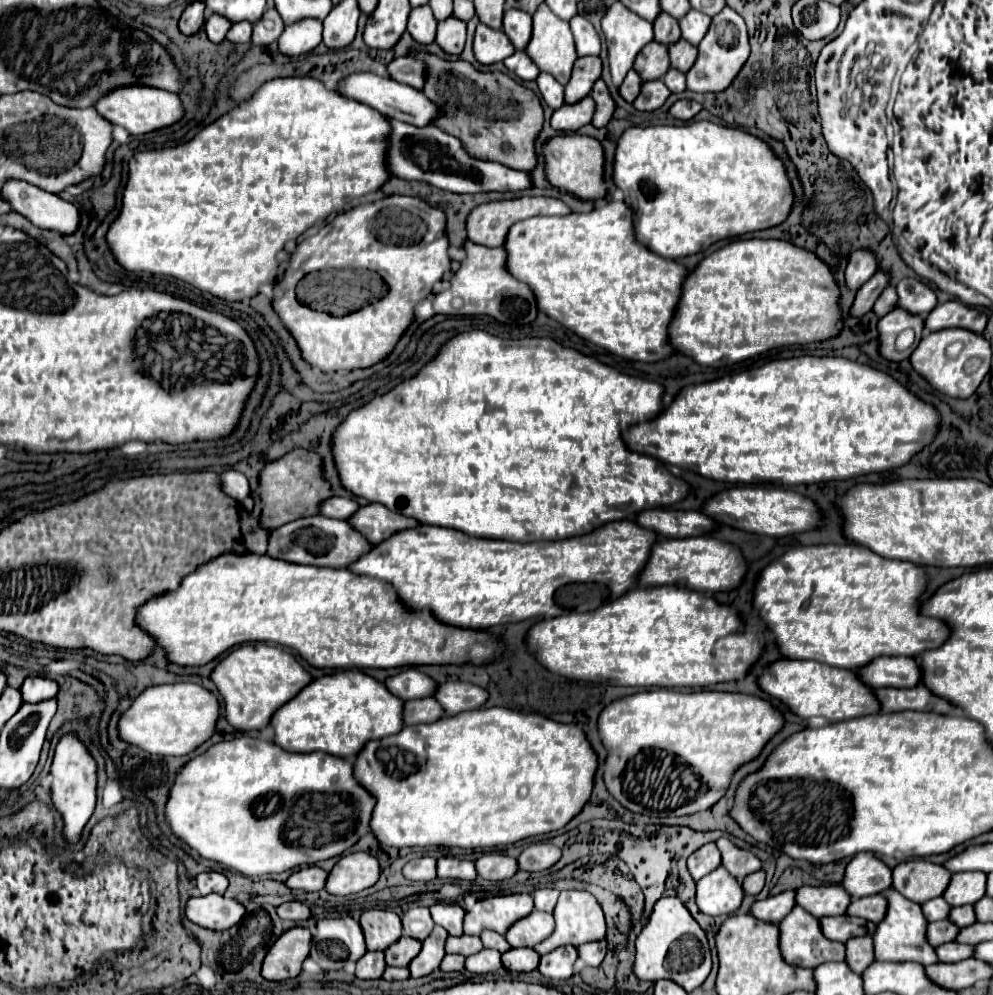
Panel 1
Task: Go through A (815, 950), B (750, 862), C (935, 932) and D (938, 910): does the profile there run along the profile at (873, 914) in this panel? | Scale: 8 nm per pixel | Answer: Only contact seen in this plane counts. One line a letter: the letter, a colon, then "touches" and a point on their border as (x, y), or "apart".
A: apart
B: apart
C: apart
D: apart

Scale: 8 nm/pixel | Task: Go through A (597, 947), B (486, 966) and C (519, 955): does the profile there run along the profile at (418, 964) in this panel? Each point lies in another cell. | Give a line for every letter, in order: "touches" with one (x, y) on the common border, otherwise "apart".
A: apart
B: apart
C: apart

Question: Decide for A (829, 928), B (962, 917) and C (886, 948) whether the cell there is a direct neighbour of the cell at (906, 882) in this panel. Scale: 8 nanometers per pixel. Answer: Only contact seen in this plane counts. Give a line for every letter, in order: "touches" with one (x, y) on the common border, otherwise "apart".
A: apart
B: apart
C: touches (906, 897)

